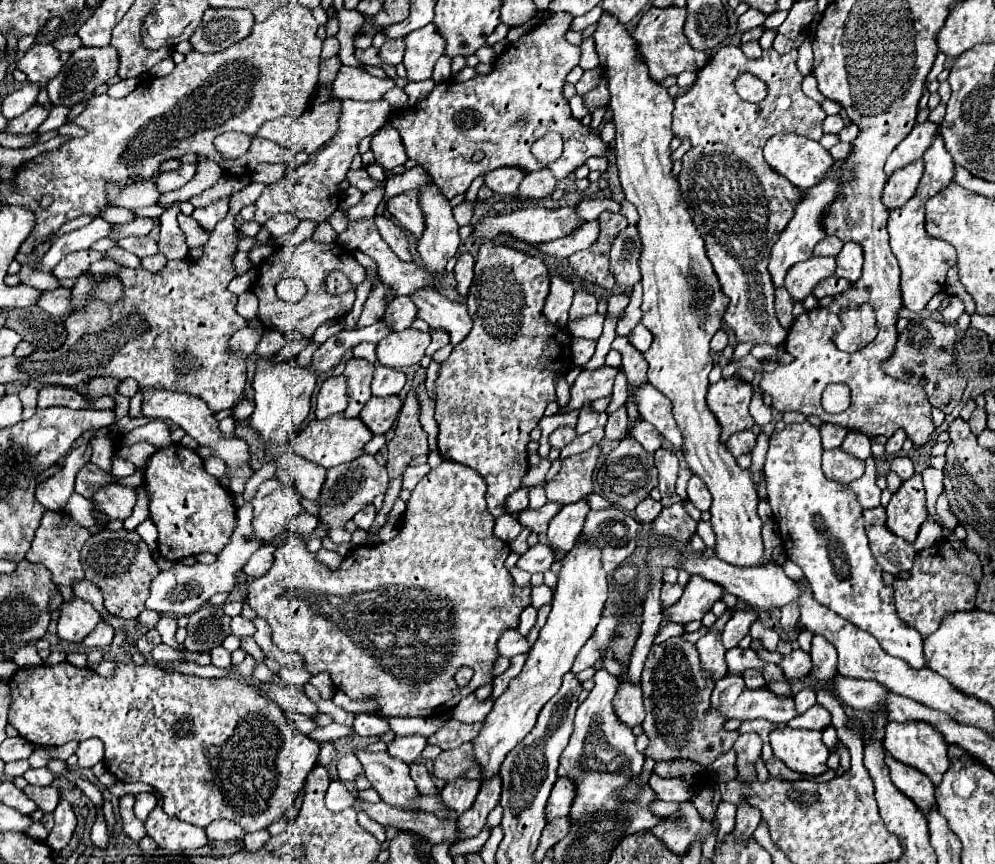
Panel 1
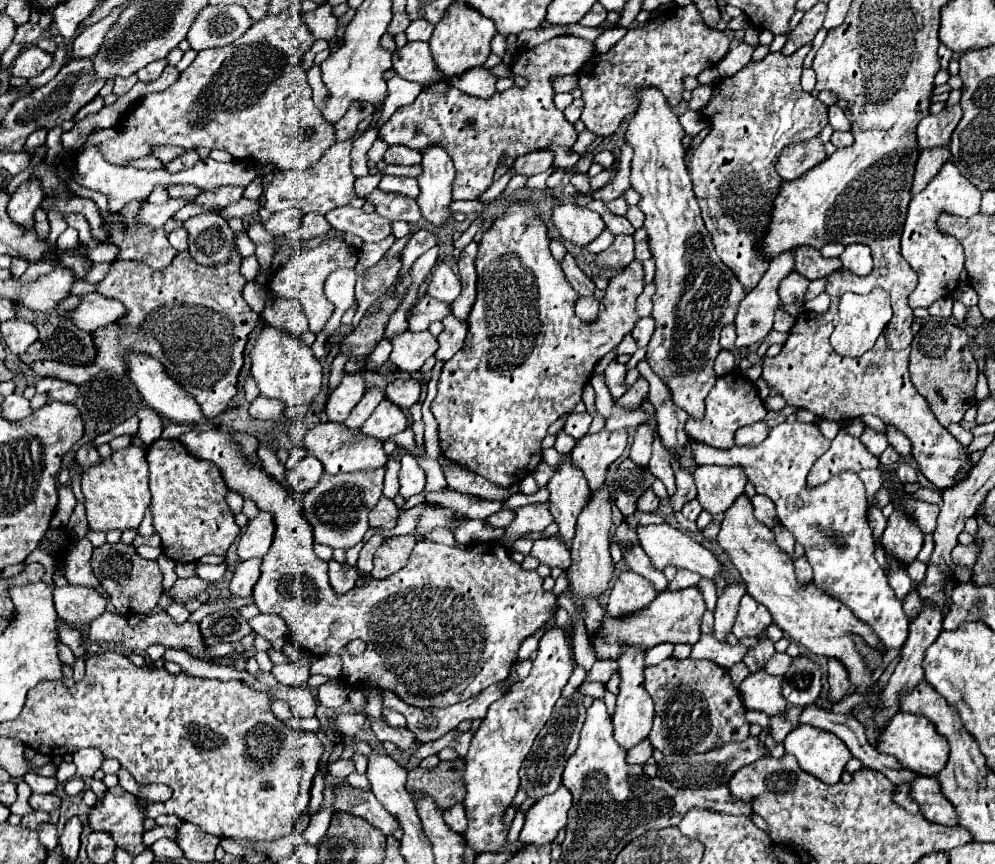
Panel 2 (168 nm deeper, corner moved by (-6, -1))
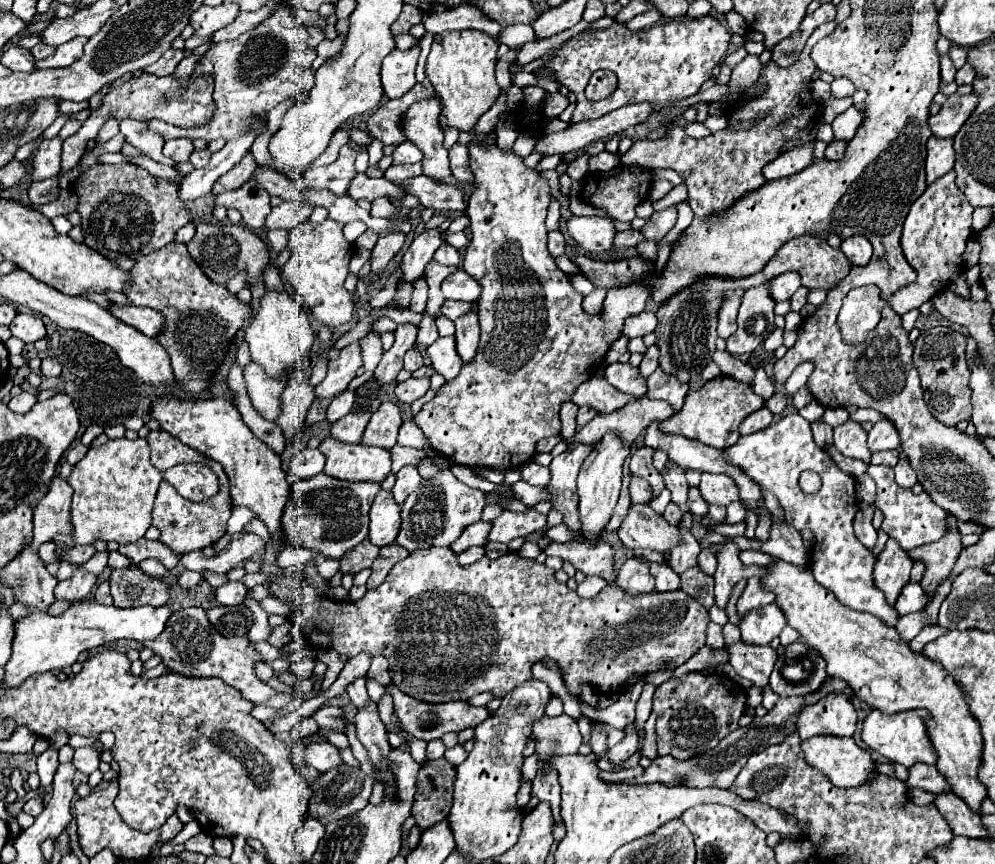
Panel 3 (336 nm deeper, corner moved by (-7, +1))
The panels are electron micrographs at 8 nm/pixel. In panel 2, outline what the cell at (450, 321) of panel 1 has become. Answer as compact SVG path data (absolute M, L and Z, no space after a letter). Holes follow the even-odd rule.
M447 315L447 319L443 319L443 325L445 325L445 329L437 337L439 349L435 353L435 359L447 363L463 347L463 341L467 335L467 325L457 323L457 319L453 315Z

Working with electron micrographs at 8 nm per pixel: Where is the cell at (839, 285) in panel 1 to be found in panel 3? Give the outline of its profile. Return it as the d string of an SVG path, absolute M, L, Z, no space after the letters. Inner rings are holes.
M800 287L800 289L792 295L792 299L790 299L790 303L792 303L792 311L800 311L800 309L806 305L808 293L810 293L808 287Z

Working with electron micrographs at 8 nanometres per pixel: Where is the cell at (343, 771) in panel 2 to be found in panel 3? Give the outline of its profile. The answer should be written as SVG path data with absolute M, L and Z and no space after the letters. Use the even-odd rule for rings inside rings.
M312 743L312 745L308 745L306 753L304 753L304 761L308 765L316 767L320 773L326 773L328 769L338 769L344 763L338 747L334 747L332 743Z

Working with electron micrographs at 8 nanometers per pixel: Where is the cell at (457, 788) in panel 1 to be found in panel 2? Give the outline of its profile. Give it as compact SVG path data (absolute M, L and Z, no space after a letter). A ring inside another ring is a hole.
M457 803L455 807L447 809L447 811L443 813L443 821L449 825L451 831L455 831L455 833L463 833L463 831L467 829L467 817L463 815L463 805Z

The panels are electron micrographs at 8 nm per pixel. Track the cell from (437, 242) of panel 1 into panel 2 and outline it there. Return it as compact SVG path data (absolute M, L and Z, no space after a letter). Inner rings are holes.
M439 145L427 147L421 155L423 155L423 161L421 161L423 173L421 177L417 177L421 187L417 205L429 223L441 225L451 215L447 207L453 201L451 183L455 177L455 167L451 157Z

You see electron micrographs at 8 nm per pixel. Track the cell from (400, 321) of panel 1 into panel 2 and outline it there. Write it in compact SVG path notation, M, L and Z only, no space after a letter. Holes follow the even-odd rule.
M423 297L413 309L413 315L409 319L409 331L425 331L433 321L441 321L443 317L447 317L449 311L451 311L449 303Z

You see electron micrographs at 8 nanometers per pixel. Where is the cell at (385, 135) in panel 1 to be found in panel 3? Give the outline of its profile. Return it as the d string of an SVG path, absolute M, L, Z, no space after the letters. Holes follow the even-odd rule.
M404 141L404 143L400 143L394 149L392 159L394 159L394 165L400 165L400 163L418 163L418 161L422 161L422 151L412 141Z

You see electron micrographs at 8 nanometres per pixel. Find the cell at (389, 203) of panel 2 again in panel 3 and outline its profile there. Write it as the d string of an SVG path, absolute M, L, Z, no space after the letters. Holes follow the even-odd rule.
M358 173L352 179L352 183L348 187L348 195L354 199L368 199L368 201L374 201L378 197L388 197L390 201L406 197L406 193L402 193L402 189L398 185L394 185L392 181L388 181L384 177L370 179L364 173Z

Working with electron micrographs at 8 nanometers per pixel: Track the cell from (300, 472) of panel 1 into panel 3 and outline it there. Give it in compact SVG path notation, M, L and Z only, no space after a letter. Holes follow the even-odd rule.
M302 449L293 454L288 473L296 479L308 479L324 471L326 457L318 449Z

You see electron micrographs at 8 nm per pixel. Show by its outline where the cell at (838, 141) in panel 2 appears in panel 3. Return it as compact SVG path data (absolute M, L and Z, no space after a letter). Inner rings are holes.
M832 141L828 145L828 149L826 149L826 157L828 159L842 159L844 151L846 151L846 143L844 141Z

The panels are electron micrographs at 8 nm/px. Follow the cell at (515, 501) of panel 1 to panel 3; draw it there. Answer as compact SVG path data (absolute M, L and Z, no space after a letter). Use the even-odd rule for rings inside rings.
M478 521L474 525L470 525L464 535L460 535L458 541L452 543L452 551L454 553L460 553L472 545L480 545L480 547L486 547L488 543L488 529L492 527L492 521Z

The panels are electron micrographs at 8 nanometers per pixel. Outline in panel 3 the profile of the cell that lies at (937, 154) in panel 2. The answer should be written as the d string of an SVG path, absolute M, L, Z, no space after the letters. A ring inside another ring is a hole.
M928 139L928 157L926 157L926 181L934 183L938 177L946 175L954 167L954 149L952 139Z

